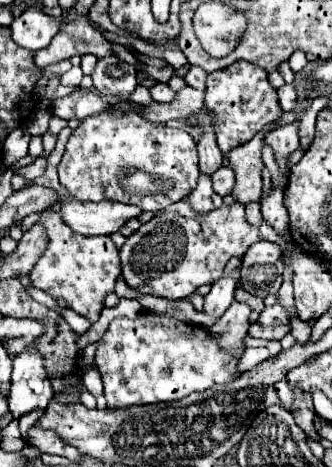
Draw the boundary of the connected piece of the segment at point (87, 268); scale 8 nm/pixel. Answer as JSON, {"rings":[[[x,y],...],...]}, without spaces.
{"rings":[[[45,209],[39,223],[47,233],[49,243],[45,253],[29,273],[33,285],[55,299],[65,299],[73,311],[95,323],[103,309],[103,299],[113,291],[115,281],[121,275],[119,249],[115,247],[111,237],[83,237],[75,231],[69,231],[61,215],[57,215],[57,211],[53,209]]]}

